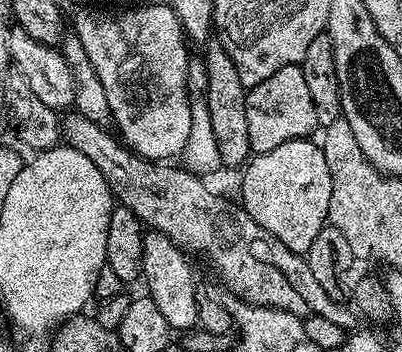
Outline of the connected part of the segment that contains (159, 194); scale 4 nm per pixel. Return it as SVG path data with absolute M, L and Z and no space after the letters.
M75 113L63 116L62 139L67 146L73 147L85 157L90 157L90 161L98 165L102 177L106 177L106 185L113 200L119 206L130 209L130 213L134 213L134 217L138 217L145 228L170 237L170 241L174 241L176 246L185 252L197 251L198 254L205 255L209 265L220 274L221 281L236 294L237 300L257 303L260 307L282 309L286 313L301 317L321 315L346 329L351 328L353 312L343 302L330 298L322 289L322 285L318 285L314 273L310 273L307 258L286 249L286 245L282 245L278 237L266 233L266 229L262 229L262 225L258 225L258 221L254 221L254 217L250 217L250 213L246 213L246 209L239 202L231 203L230 200L223 199L218 192L211 191L204 184L205 180L195 171L189 171L183 165L171 167L171 162L168 161L145 159L143 155L129 150L111 130L94 125L90 117L82 117Z

